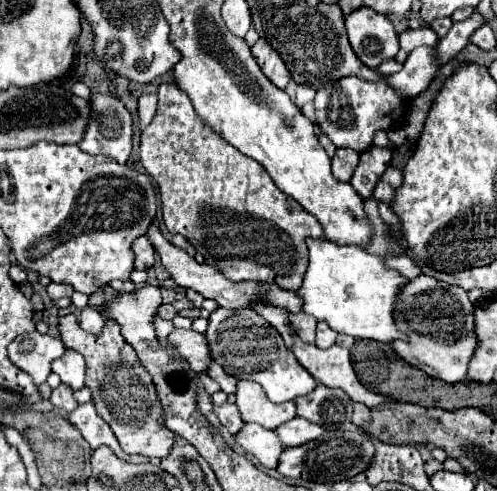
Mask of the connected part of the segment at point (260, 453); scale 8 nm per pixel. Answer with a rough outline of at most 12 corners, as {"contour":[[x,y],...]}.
{"contour":[[245,423],[235,439],[263,467],[277,469],[285,445],[275,431]]}

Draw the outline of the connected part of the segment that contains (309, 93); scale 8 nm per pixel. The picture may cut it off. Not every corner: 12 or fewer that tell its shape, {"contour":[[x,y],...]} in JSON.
{"contour":[[297,85],[297,105],[303,107],[315,97],[315,89]]}

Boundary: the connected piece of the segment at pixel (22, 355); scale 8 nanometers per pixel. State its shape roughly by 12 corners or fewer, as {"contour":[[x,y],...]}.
{"contour":[[23,333],[9,345],[13,365],[45,383],[63,341]]}

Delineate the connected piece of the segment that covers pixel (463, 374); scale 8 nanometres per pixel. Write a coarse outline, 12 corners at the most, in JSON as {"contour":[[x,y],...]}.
{"contour":[[421,275],[399,295],[393,349],[447,383],[479,347],[461,287]]}

